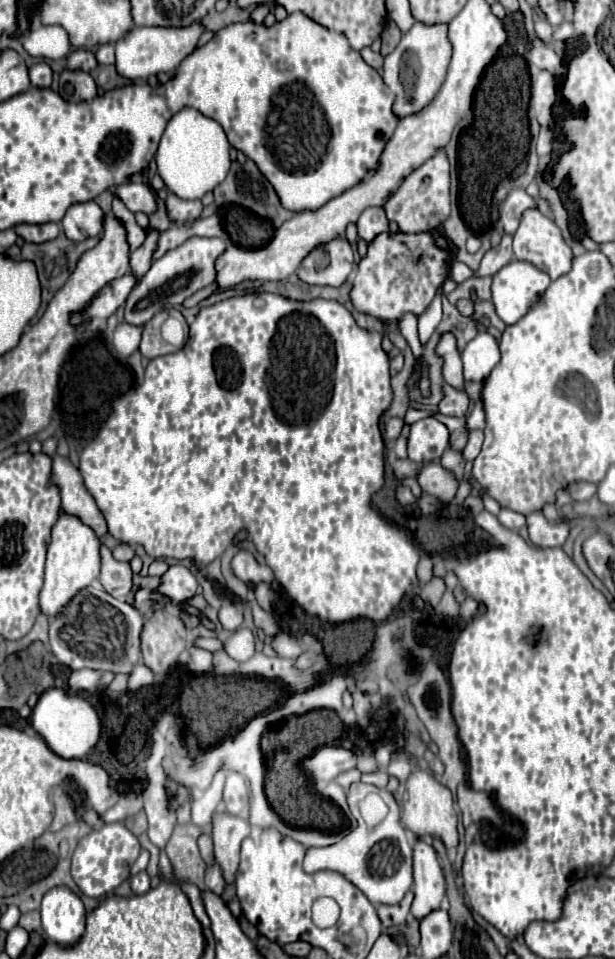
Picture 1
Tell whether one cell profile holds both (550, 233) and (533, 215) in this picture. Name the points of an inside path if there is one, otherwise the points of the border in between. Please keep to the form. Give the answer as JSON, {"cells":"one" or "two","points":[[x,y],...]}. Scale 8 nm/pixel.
{"cells":"one","points":[[539,228]]}

